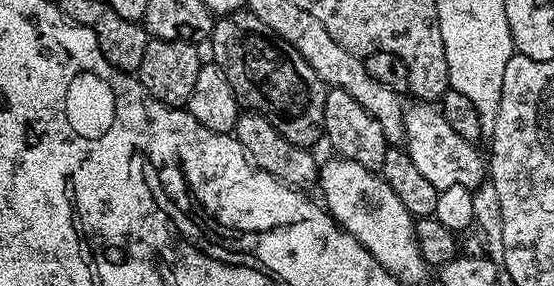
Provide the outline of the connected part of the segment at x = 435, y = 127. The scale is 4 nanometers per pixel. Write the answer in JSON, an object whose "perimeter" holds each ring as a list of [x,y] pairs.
{"perimeter":[[[417,102],[414,105],[405,114],[407,140],[410,145],[413,143],[408,153],[415,166],[419,166],[420,172],[426,176],[427,182],[439,190],[453,186],[480,189],[481,179],[484,181],[487,176],[487,164],[483,156],[476,152],[477,148],[460,137],[432,103]]]}

